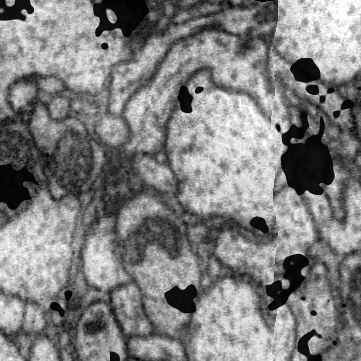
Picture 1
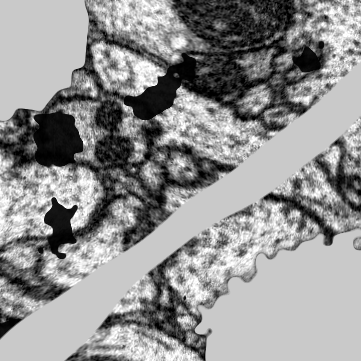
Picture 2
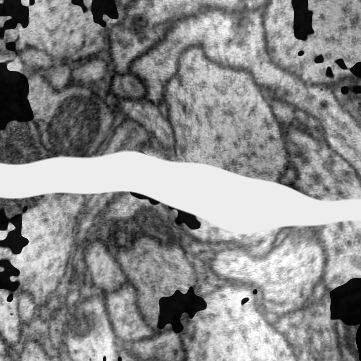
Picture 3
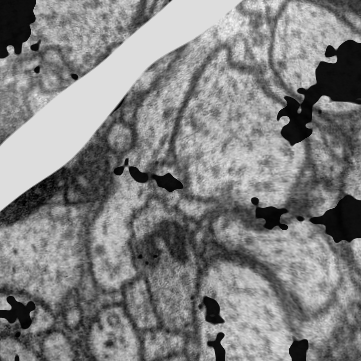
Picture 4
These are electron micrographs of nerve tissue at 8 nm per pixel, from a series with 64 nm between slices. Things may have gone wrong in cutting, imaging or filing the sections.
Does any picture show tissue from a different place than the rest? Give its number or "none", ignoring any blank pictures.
none

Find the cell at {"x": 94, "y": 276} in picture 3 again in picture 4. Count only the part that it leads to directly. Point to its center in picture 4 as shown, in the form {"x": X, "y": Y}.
{"x": 250, "y": 40}

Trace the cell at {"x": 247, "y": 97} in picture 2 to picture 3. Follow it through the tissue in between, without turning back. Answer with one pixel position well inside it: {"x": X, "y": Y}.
{"x": 128, "y": 85}

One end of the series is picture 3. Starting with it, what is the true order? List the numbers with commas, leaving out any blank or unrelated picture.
3, 1, 4, 2

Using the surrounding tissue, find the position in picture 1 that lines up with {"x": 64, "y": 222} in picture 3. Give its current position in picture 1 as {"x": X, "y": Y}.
{"x": 60, "y": 227}

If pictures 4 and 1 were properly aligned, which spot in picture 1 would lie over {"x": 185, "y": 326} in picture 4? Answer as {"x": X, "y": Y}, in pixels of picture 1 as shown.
{"x": 180, "y": 337}

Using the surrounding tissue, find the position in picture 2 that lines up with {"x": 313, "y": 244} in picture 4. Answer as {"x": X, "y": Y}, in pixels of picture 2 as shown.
{"x": 134, "y": 294}

